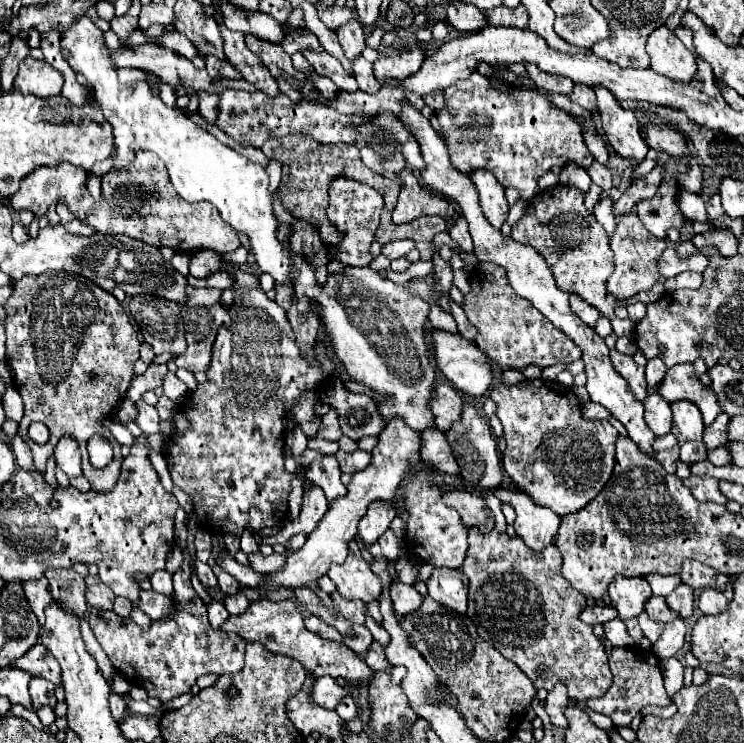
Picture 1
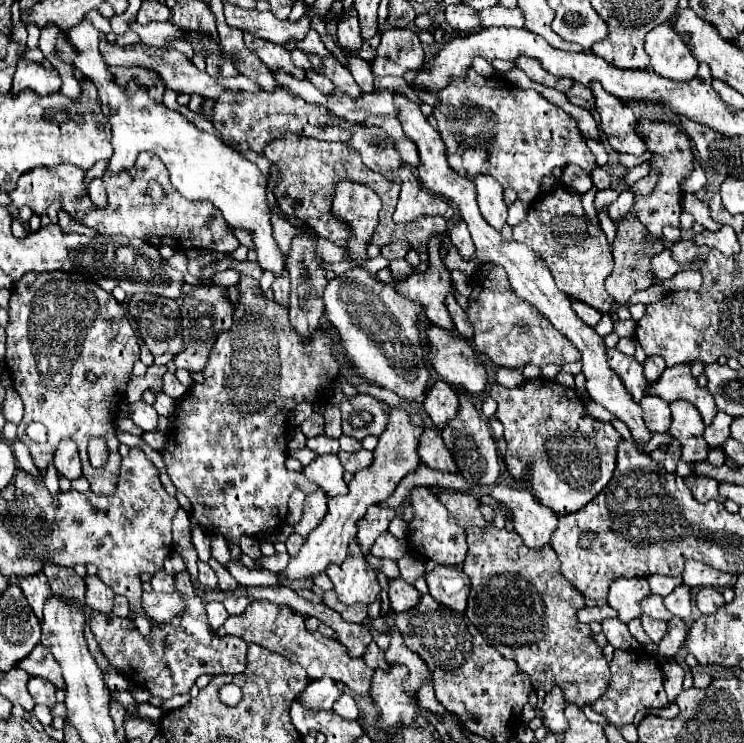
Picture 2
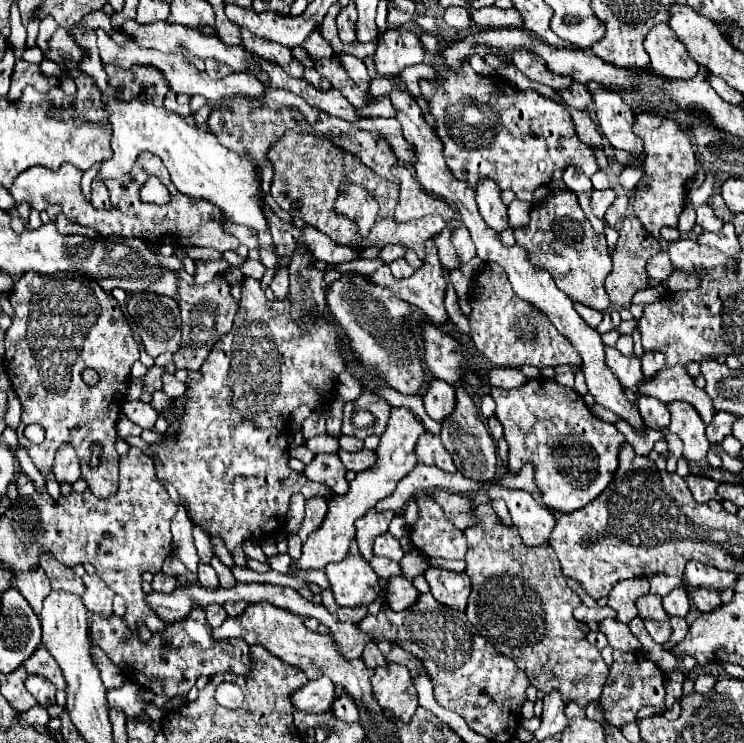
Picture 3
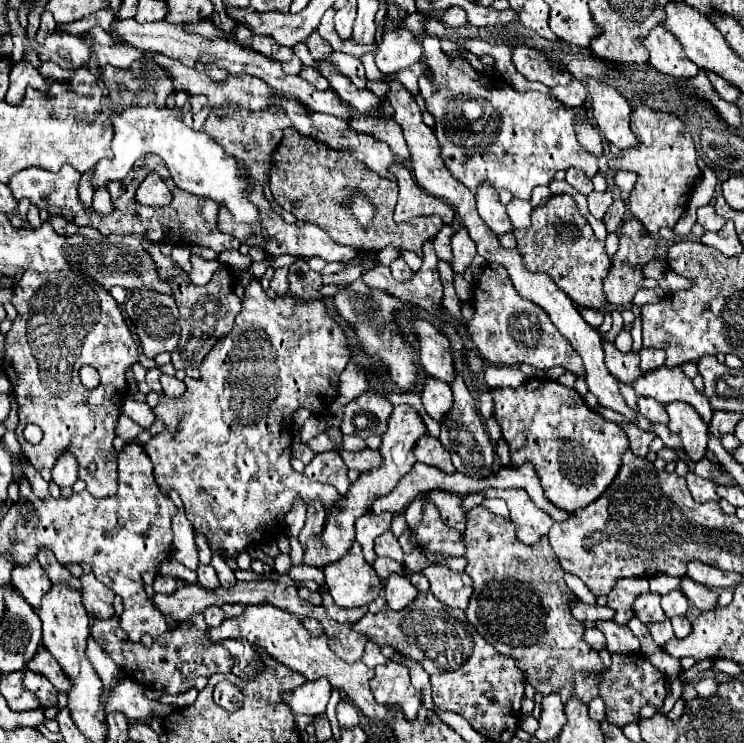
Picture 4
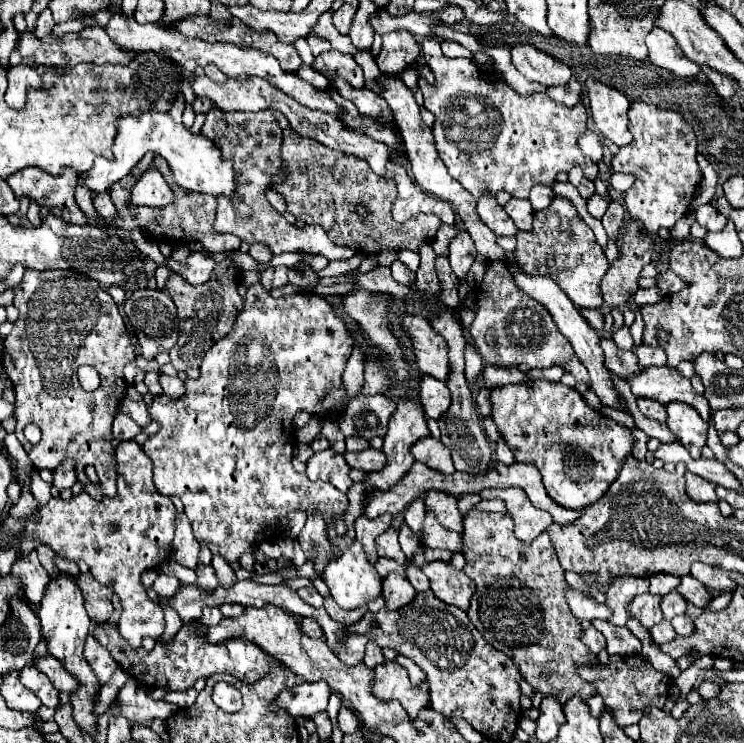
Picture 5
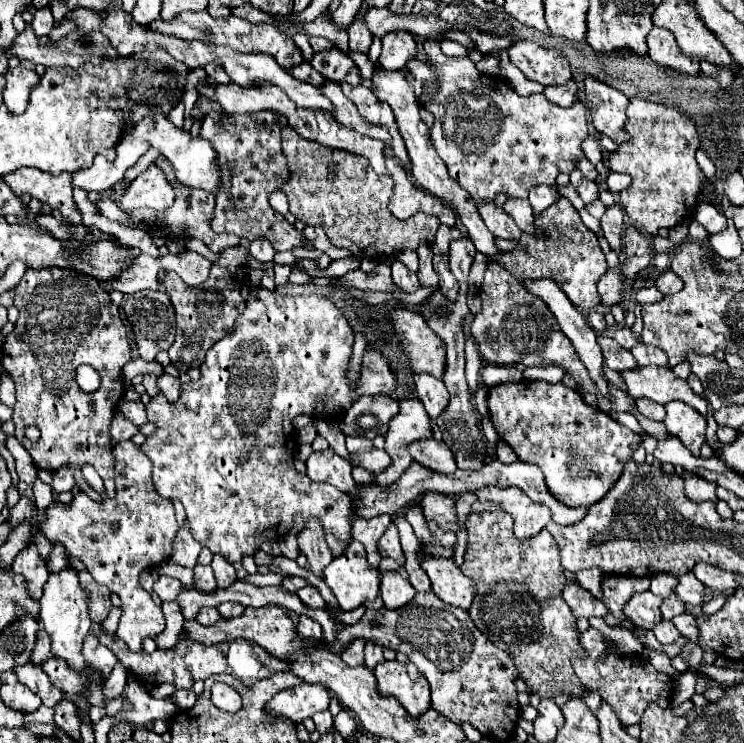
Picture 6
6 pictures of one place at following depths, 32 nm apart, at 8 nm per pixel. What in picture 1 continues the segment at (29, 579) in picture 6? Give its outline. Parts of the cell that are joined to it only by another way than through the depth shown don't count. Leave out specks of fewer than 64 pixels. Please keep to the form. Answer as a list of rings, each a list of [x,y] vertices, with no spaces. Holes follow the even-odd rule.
[[[32,580],[32,582],[22,582],[26,588],[26,596],[30,602],[32,612],[36,614],[40,626],[44,626],[44,608],[52,604],[52,594],[50,594],[50,586],[48,580]]]

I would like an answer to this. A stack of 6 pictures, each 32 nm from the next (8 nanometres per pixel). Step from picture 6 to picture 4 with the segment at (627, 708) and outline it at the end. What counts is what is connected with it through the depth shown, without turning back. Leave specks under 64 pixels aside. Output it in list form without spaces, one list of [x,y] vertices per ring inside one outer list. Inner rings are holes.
[[[588,628],[588,630],[586,630],[586,642],[588,642],[592,648],[602,650],[602,648],[604,648],[604,634],[602,634],[600,630],[596,630],[596,628]],[[614,654],[612,666],[602,674],[600,698],[606,704],[606,720],[616,726],[626,726],[640,720],[640,708],[646,704],[662,708],[666,698],[666,676],[652,666],[642,654]]]

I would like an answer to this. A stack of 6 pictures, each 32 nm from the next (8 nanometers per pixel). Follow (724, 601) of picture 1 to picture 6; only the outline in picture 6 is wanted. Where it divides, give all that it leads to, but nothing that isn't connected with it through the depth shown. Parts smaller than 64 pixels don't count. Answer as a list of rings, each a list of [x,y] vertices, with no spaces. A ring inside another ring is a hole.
[[[692,572],[680,576],[678,580],[680,580],[680,582],[678,582],[678,586],[674,588],[674,592],[676,592],[678,598],[682,598],[684,602],[694,604],[694,606],[704,602],[704,584],[698,582],[698,578],[696,578]]]

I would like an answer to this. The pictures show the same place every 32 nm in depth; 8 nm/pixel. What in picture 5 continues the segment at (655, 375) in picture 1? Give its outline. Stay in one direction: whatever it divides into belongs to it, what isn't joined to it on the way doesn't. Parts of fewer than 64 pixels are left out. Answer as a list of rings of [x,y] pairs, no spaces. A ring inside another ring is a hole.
[[[640,346],[634,348],[634,354],[640,360],[640,368],[648,368],[648,366],[664,366],[666,364],[666,354],[662,352],[662,348],[650,348],[650,346]]]

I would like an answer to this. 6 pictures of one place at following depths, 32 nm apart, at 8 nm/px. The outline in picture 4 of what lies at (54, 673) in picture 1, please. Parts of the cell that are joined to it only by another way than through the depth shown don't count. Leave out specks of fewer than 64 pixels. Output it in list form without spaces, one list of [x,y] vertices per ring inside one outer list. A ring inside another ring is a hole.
[[[38,648],[36,656],[26,664],[26,668],[46,676],[56,686],[56,690],[60,690],[60,692],[70,690],[70,680],[66,680],[62,668],[58,668],[58,662],[54,660],[54,656],[50,656],[50,652],[46,648]]]

